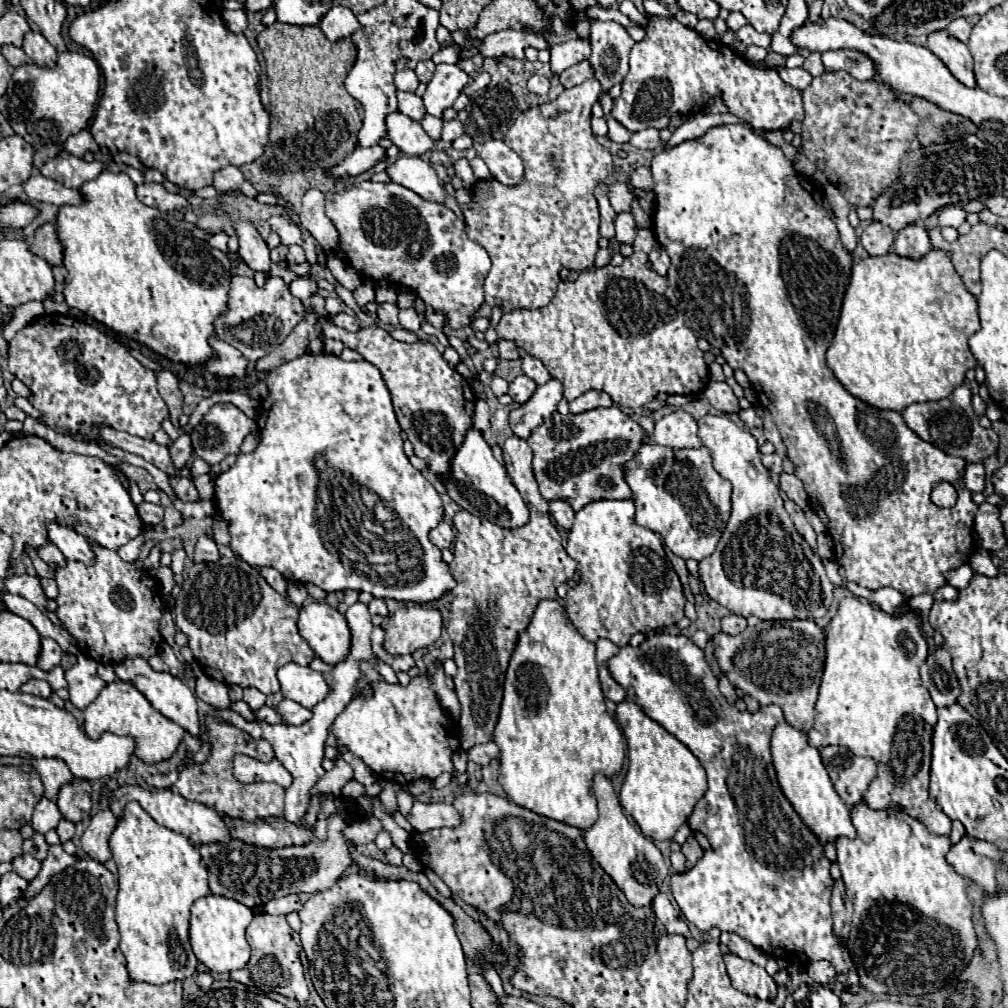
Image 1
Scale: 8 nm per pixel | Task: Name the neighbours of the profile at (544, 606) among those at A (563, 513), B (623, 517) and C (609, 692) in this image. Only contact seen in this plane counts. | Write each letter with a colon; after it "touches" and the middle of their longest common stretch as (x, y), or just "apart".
A: apart
B: touches (573, 624)
C: touches (600, 684)

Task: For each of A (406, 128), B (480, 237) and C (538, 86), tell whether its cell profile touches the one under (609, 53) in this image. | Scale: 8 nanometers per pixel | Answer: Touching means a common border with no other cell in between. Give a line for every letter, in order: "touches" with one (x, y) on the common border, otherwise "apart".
A: apart
B: touches (599, 83)
C: apart

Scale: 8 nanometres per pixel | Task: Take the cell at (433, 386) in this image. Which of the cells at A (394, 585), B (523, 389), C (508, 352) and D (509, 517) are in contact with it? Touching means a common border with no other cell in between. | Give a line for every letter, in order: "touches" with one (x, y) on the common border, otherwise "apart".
A: touches (387, 390)
B: apart
C: apart
D: touches (455, 453)

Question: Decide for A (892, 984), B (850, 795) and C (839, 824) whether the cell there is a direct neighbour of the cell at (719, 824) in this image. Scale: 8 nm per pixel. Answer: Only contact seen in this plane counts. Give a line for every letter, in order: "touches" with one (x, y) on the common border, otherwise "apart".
A: touches (848, 952)
B: apart
C: touches (783, 791)

